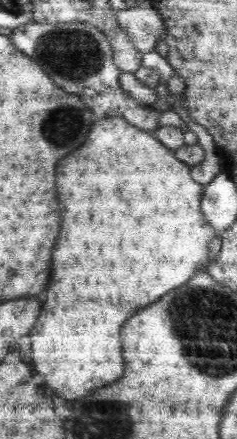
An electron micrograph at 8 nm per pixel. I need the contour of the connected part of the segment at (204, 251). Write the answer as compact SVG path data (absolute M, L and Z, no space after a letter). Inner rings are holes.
M106 118L94 124L86 144L64 158L56 168L56 184L58 184L58 198L60 200L60 214L62 214L62 228L56 242L56 248L52 252L52 278L48 284L48 300L42 306L40 318L30 334L32 340L32 366L34 370L44 376L46 386L50 386L56 396L64 400L76 400L84 398L84 394L90 394L96 390L96 386L108 386L108 382L116 382L120 374L124 372L124 360L122 360L122 344L120 344L120 328L122 324L136 314L136 310L160 300L170 290L182 286L192 276L205 269L211 261L210 242L218 236L215 228L208 223L201 210L201 198L205 185L196 182L191 177L191 166L175 157L175 151L164 146L152 131L138 130L132 124L124 122L122 118Z

